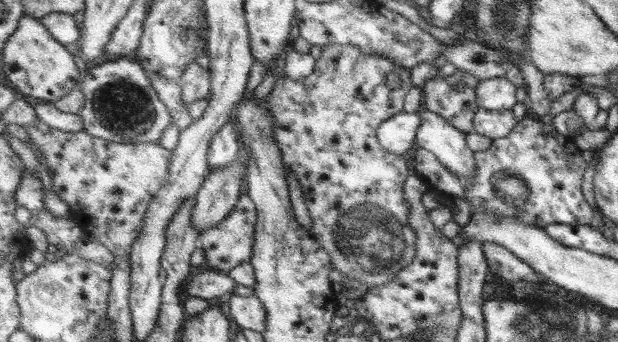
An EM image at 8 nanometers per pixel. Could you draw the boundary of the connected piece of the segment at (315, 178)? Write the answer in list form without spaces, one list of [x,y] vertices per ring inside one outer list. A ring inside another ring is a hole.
[[[336,45],[322,47],[320,57],[317,59],[316,71],[304,79],[293,80],[282,71],[276,73],[276,82],[272,91],[266,96],[267,106],[275,119],[275,138],[279,143],[280,149],[283,152],[283,162],[286,164],[287,169],[293,173],[298,179],[302,191],[304,193],[308,215],[312,219],[310,233],[312,237],[324,247],[324,251],[330,255],[332,259],[332,267],[340,273],[346,275],[348,279],[354,281],[355,288],[361,291],[364,296],[371,287],[382,287],[386,283],[390,283],[397,279],[399,271],[406,270],[412,263],[415,262],[416,256],[419,255],[418,236],[410,225],[411,218],[411,204],[407,202],[405,195],[405,185],[408,176],[412,173],[410,160],[408,156],[398,155],[391,151],[385,150],[379,142],[377,133],[379,127],[387,122],[388,119],[394,117],[404,111],[404,101],[408,91],[415,87],[412,83],[412,73],[408,68],[396,65],[392,59],[382,54],[366,53],[359,47],[353,45]],[[390,73],[396,74],[400,77],[400,87],[389,89],[386,86],[386,77]]]

